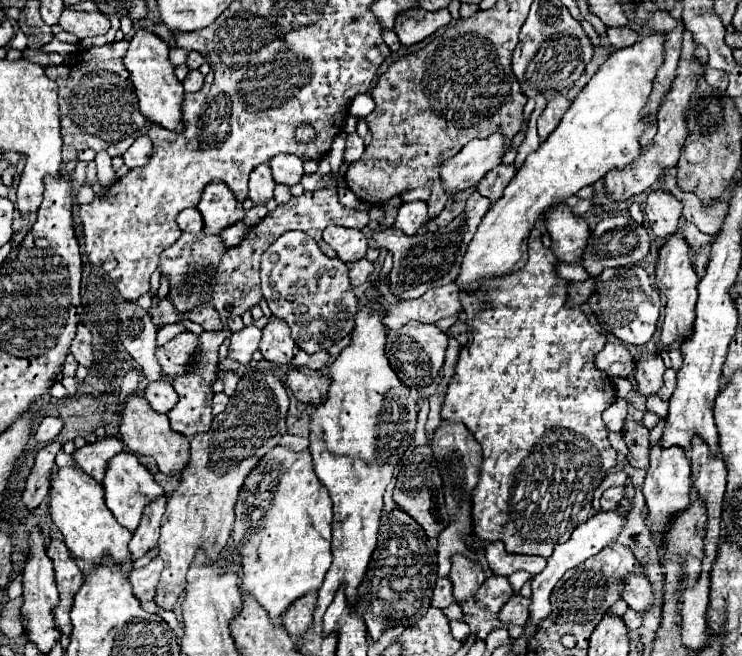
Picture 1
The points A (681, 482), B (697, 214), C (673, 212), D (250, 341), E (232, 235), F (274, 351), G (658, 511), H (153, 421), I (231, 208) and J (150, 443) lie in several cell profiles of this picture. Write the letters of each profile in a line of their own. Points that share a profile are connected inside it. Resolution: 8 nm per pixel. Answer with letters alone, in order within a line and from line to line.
A G
B
C
D
E
F
H J
I

